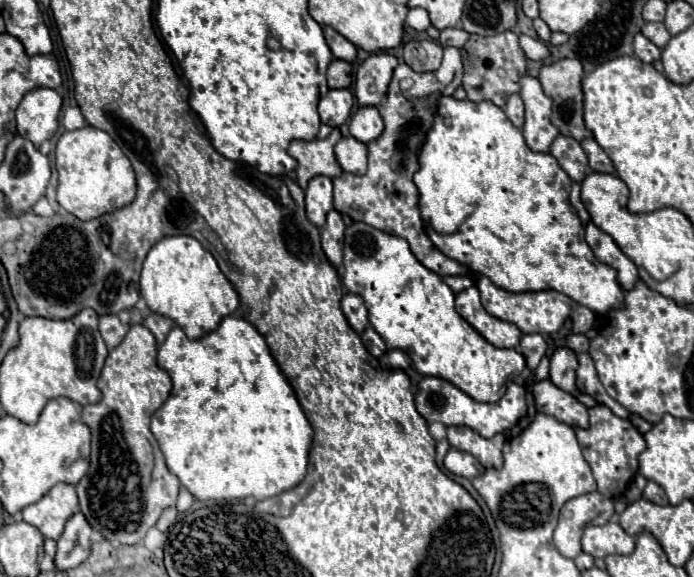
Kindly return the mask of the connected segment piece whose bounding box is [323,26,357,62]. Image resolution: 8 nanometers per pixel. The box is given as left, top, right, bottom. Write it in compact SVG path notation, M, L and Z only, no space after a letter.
M323 26L323 34L325 34L325 40L327 40L327 46L331 48L333 56L339 58L339 60L347 60L347 62L353 62L355 56L357 56L357 48L347 40L343 38L337 30L333 30L331 26Z

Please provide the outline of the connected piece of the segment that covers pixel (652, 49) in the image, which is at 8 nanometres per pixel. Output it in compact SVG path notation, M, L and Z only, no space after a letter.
M637 34L635 36L635 42L633 42L633 48L635 48L635 56L647 64L655 62L661 58L661 50L651 42L647 40L643 34Z

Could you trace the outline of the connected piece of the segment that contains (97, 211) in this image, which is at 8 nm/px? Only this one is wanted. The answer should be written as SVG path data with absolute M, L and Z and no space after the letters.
M85 126L65 132L55 146L55 166L59 174L57 202L79 220L99 218L135 200L135 172L131 162L115 140L99 128Z

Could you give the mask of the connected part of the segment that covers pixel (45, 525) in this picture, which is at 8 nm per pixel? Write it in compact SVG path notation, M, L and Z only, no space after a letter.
M55 484L39 502L23 508L23 520L41 530L43 536L57 540L67 518L79 510L77 490L73 484Z

